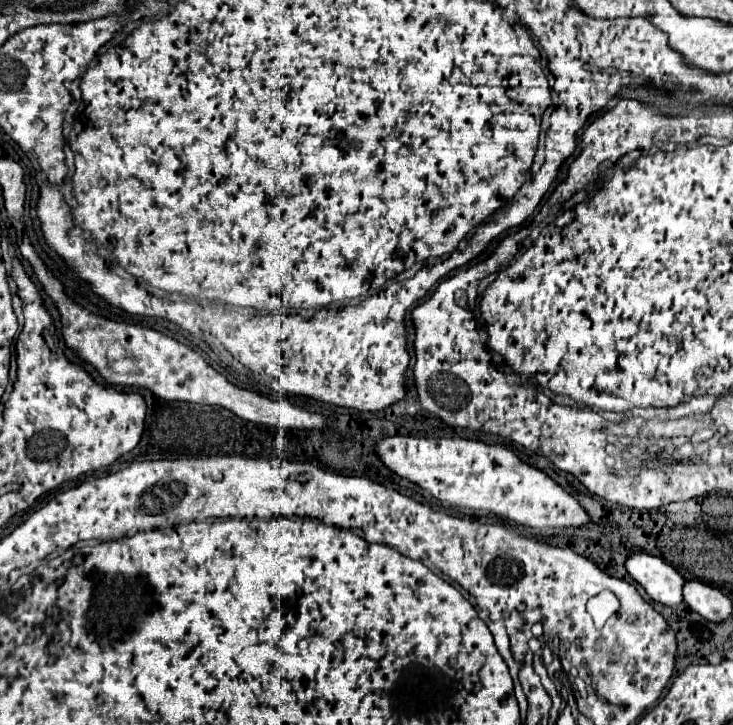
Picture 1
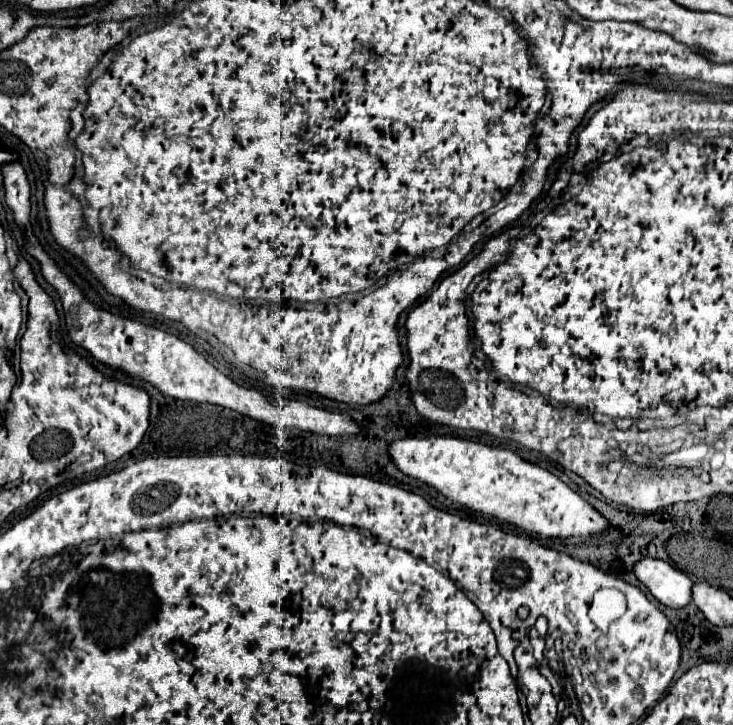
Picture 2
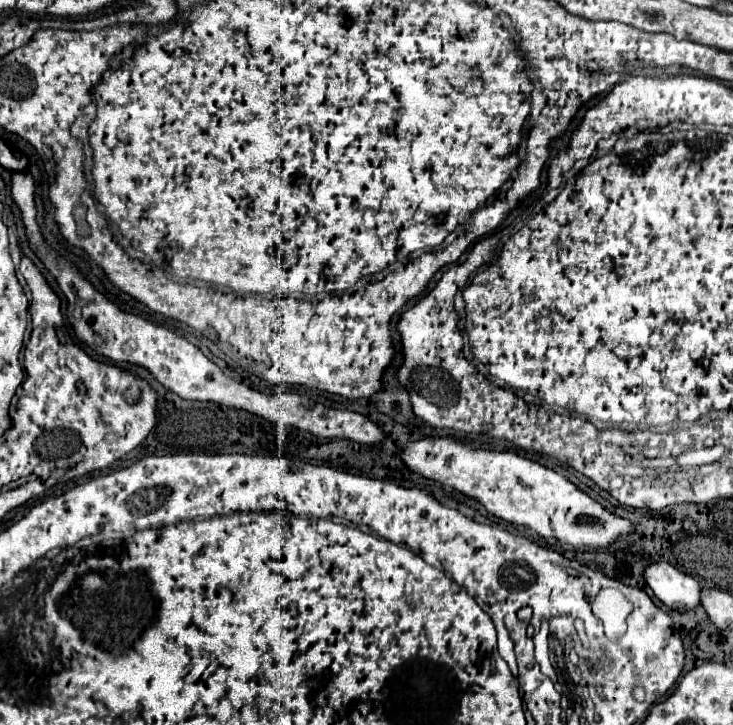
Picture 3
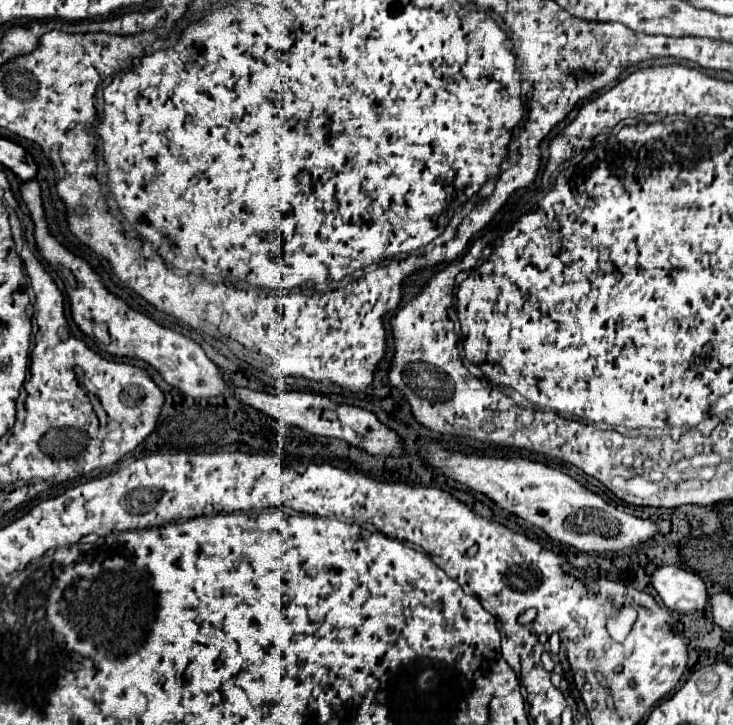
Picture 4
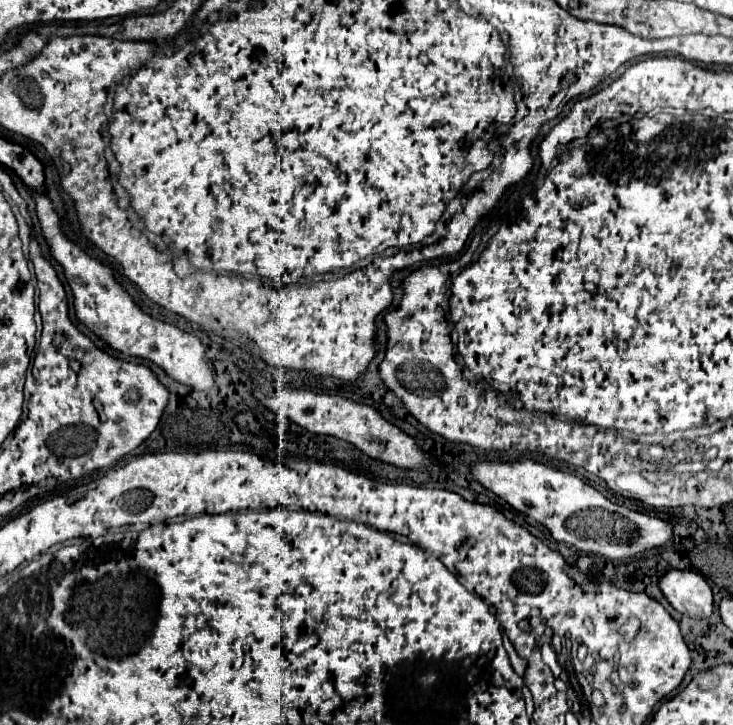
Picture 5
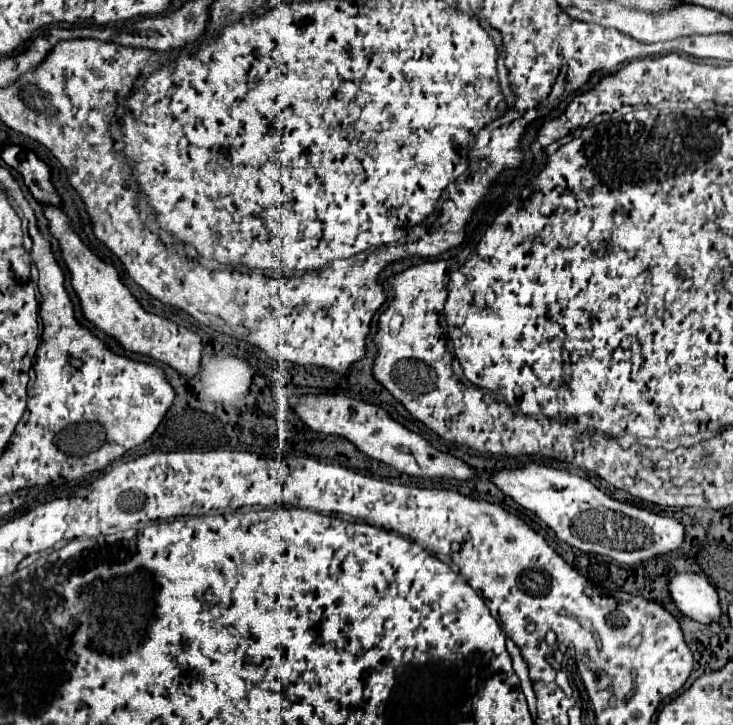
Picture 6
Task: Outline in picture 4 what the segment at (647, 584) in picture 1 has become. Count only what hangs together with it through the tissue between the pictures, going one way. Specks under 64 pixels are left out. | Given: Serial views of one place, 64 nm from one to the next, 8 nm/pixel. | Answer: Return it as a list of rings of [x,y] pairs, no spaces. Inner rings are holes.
[[[660,566],[650,576],[650,582],[664,606],[674,612],[692,614],[706,608],[706,586],[702,578],[690,570],[678,566]]]

